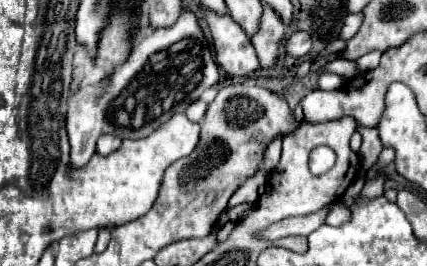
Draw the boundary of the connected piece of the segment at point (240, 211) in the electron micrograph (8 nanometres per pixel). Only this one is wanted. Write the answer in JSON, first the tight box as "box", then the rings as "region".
{"box":[226,203,255,221],"region":[[[243,203],[233,208],[226,207],[226,211],[231,221],[239,221],[249,215],[253,211],[253,207],[255,207],[254,204]]]}

